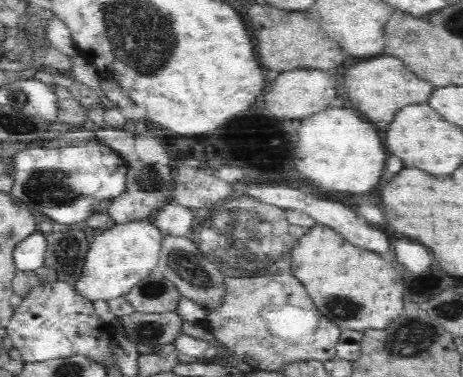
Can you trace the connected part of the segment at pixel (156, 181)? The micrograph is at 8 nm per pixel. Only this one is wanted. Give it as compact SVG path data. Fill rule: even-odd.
M136 160L127 164L125 191L111 199L108 214L115 224L124 224L142 219L151 219L157 209L170 202L171 191L175 187L171 166L148 164Z

